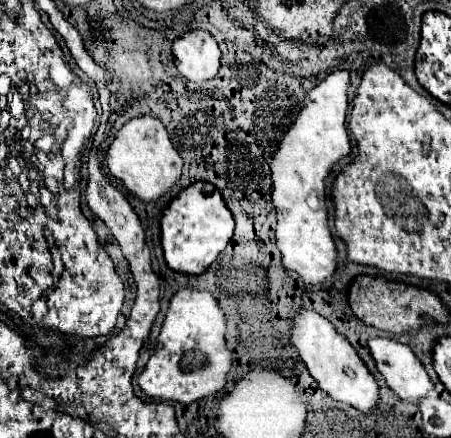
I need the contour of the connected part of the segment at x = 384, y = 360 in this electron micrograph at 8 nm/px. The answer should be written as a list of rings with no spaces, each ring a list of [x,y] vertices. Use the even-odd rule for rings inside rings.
[[[375,337],[367,341],[367,349],[377,365],[377,371],[383,375],[391,391],[401,399],[419,401],[433,389],[427,371],[413,355],[409,345],[385,337]]]

